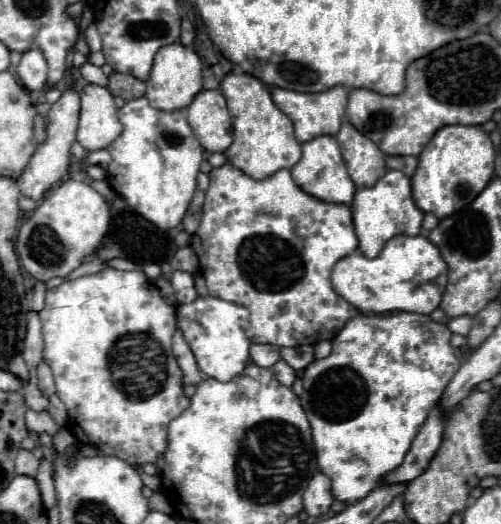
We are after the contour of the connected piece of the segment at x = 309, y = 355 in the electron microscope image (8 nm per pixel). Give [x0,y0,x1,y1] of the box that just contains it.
[281,345,313,369]

